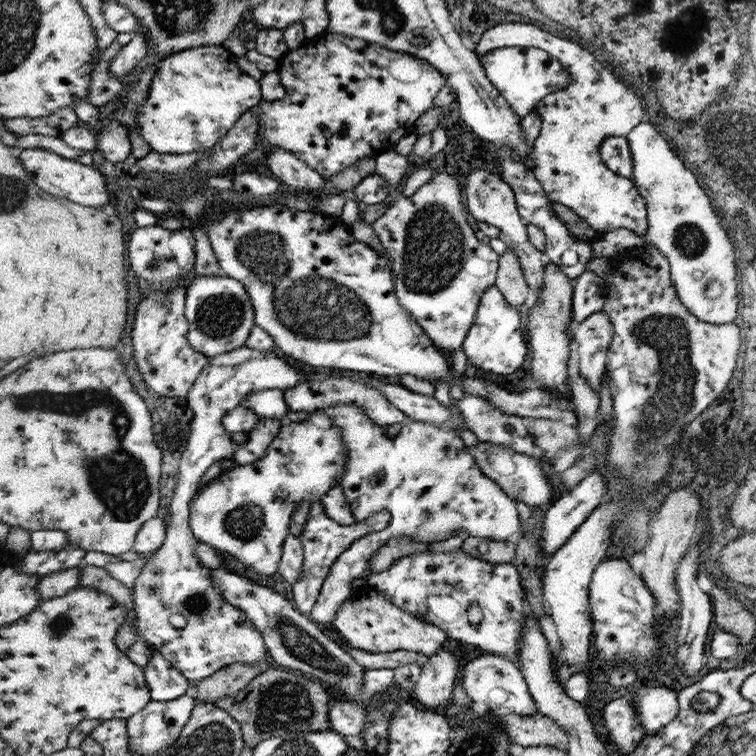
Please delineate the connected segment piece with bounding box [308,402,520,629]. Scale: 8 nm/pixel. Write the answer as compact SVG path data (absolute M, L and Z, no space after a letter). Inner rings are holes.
M321 404L316 411L329 414L335 425L343 432L344 450L348 458L345 466L345 476L339 482L345 490L347 501L350 502L353 514L357 520L368 518L385 510L390 513L389 523L380 531L366 533L361 539L355 540L351 547L343 552L331 566L326 580L321 586L320 595L308 613L311 621L320 629L334 626L335 616L341 606L350 598L353 592L353 580L368 578L372 575L369 565L373 554L382 548L386 542L398 537L412 537L418 542L432 543L447 540L460 530L468 532L469 536L491 538L495 541L506 541L516 538L520 530L520 518L516 504L504 494L502 486L488 476L484 476L481 468L474 461L473 454L464 444L462 437L454 430L436 426L433 422L411 421L404 424L396 437L387 435L386 426L378 426L370 420L365 410L355 404Z

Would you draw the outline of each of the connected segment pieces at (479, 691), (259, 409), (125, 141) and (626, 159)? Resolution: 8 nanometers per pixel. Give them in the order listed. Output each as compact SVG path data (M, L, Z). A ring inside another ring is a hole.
M483 653L473 657L463 668L459 684L473 702L484 702L490 710L506 711L517 715L523 715L526 714L526 710L532 710L535 700L515 661L506 659L499 654Z
M276 389L254 392L246 397L240 406L249 408L257 416L273 418L280 421L283 416L291 411L284 400L283 394L284 392L282 390Z
M112 120L98 131L99 149L109 161L123 163L128 160L128 155L133 150L131 129L120 121Z
M626 137L606 138L606 142L602 143L600 156L610 170L626 178L633 178L633 160Z

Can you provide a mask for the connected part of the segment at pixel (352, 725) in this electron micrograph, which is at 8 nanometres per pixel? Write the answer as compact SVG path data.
M338 695L334 702L330 702L329 714L330 730L346 736L363 738L363 730L368 722L368 715L356 701L350 701Z

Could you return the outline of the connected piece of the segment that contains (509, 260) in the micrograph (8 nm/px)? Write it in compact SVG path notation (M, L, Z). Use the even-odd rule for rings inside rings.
M510 249L509 254L501 255L495 284L504 295L508 306L518 309L526 302L526 298L530 294L530 287L519 258L512 254L514 252Z

